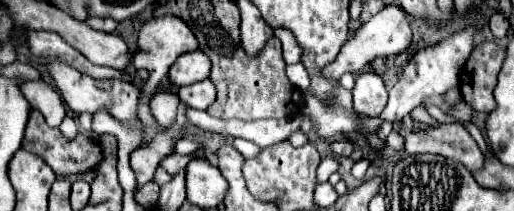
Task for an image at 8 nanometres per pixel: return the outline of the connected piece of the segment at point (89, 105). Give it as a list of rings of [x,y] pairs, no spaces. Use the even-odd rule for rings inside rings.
[[[53,60],[47,64],[47,70],[51,74],[51,78],[55,80],[55,86],[61,94],[61,98],[65,100],[65,104],[73,110],[73,112],[91,112],[95,114],[99,108],[107,108],[115,118],[119,118],[125,126],[133,128],[137,122],[137,104],[139,104],[139,88],[135,84],[129,84],[125,80],[93,80],[91,76],[75,70],[73,66],[61,62],[61,60]]]

